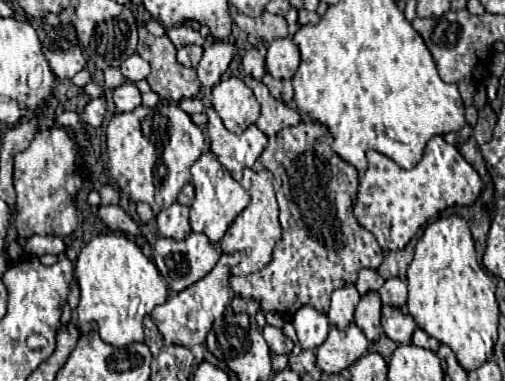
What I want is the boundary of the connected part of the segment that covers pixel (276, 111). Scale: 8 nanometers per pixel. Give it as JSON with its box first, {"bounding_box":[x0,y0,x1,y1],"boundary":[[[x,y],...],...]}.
{"bounding_box":[244,76,300,134],"boundary":[[[246,76],[244,82],[254,90],[254,96],[256,100],[260,102],[262,106],[262,114],[256,122],[256,126],[266,134],[276,134],[280,132],[282,128],[286,126],[294,126],[300,122],[300,114],[292,108],[288,108],[284,102],[278,102],[270,92],[268,92],[268,86],[262,82],[262,80],[256,80],[256,78],[250,78]]]}

